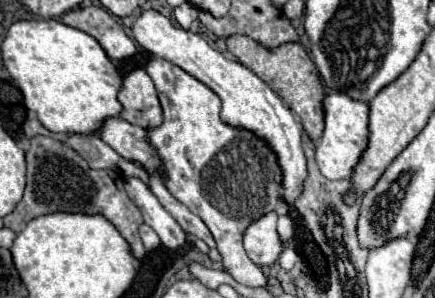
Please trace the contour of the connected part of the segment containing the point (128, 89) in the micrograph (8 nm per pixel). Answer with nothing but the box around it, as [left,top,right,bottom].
[119,69,163,127]

